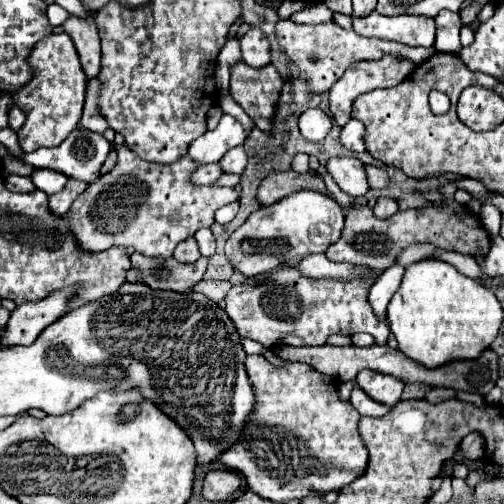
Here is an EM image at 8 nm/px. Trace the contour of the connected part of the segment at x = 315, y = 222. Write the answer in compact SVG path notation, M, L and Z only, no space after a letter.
M298 190L276 204L262 206L252 212L248 220L228 238L226 258L244 276L258 276L282 264L290 264L294 258L326 252L326 248L340 238L342 226L344 212L330 194Z

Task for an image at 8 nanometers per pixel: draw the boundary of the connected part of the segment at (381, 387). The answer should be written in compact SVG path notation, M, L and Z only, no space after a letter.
M362 370L356 378L358 386L376 402L384 404L384 406L392 406L400 400L402 396L402 382L394 380L392 376L380 374L380 372L370 372L370 370Z

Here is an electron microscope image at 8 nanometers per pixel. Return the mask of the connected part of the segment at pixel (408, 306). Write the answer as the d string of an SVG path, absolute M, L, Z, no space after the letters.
M422 260L406 268L402 284L388 304L388 322L406 356L436 368L450 360L470 360L486 350L502 326L502 308L490 288L464 276L452 264Z

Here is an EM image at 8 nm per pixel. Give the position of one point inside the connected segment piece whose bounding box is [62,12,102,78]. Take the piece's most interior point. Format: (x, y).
(83, 31)

